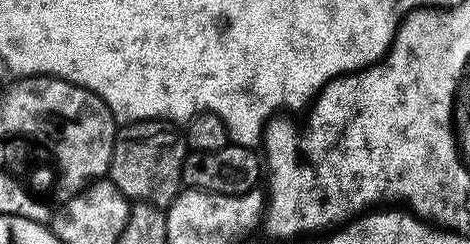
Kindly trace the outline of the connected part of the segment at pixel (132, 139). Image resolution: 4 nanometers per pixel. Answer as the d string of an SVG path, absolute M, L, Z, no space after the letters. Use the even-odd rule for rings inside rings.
M164 120L131 122L122 125L117 131L115 148L107 175L108 181L115 183L119 192L123 192L125 197L133 202L149 202L152 206L168 208L183 189L181 173L183 172L183 160L186 153L187 147L182 131Z

